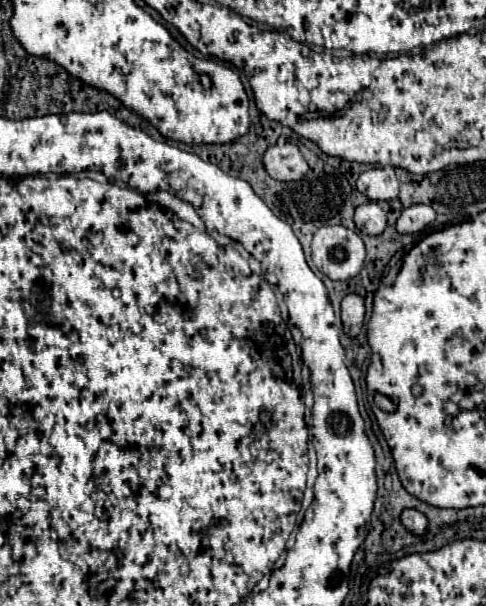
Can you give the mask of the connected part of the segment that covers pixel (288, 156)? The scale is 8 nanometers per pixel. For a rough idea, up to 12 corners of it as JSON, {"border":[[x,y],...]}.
{"border":[[293,143],[269,147],[263,165],[275,181],[297,181],[307,163]]}

